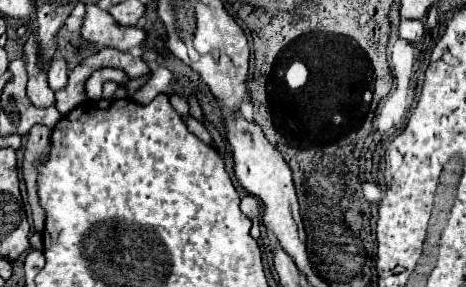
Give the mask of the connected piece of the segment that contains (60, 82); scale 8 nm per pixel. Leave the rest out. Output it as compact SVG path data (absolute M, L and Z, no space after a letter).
M55 56L49 64L49 70L47 70L47 80L49 80L49 86L53 92L61 90L67 84L67 74L69 74L69 68L67 68L65 58Z

